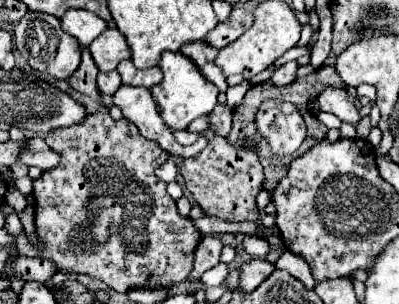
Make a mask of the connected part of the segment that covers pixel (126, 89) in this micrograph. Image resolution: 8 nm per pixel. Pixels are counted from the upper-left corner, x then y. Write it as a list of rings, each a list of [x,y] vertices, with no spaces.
[[[122,84],[118,88],[118,92],[114,92],[114,96],[112,96],[112,104],[116,104],[122,110],[126,120],[130,120],[138,126],[138,130],[144,138],[158,142],[170,154],[188,158],[188,156],[198,154],[208,142],[208,138],[202,136],[198,140],[198,144],[180,146],[174,138],[174,130],[164,124],[164,120],[158,112],[158,106],[154,104],[148,88],[130,88],[130,86]]]

